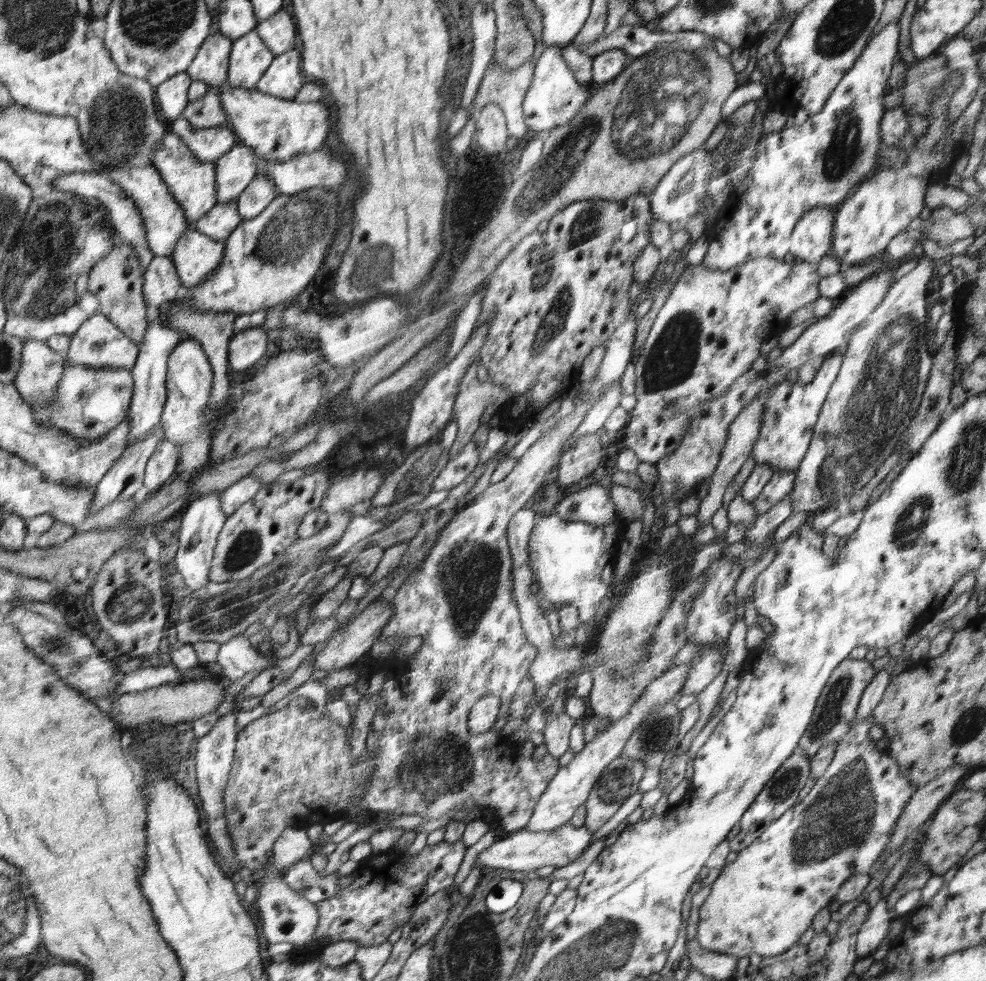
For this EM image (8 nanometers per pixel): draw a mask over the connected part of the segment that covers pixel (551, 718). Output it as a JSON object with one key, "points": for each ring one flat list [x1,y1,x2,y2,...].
{"points":[[551,706,545,710,544,716,546,724,543,743,546,744,547,754,558,758,569,750,570,730,575,725,574,720,568,718,564,711,558,714,551,713]]}

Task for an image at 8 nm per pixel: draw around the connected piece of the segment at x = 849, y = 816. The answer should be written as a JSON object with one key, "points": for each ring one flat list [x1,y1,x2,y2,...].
{"points":[[870,714,852,725,850,732,846,733,838,742,831,764,826,772,815,780,812,790,802,800,796,802,793,808,789,808,780,818,768,825,766,830,758,835,755,842,740,851,735,859,729,861,722,868,719,876,711,884,710,894,700,907,700,920,695,939,702,948,717,953,720,958,727,954,732,954,738,959,748,957,751,954,759,954,763,958,782,954,798,942,798,938,812,924,812,920,815,920,815,917,830,905,831,901,836,899,839,890,848,880,848,877,853,874,870,874,871,869,874,868,877,861,883,856,883,852,887,849,891,834,895,832,895,826,898,824,907,802,911,800,911,797,918,789,908,780,907,776,900,774,900,766,897,766,896,760,892,759,890,754,886,754,886,749,883,751,876,749,874,741,868,735,868,731,874,723,875,718]]}

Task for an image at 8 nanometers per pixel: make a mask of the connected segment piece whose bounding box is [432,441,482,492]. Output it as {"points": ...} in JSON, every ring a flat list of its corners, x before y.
{"points":[[470,441,464,446,464,448,454,458,450,459,448,464,439,472,438,477,432,484,432,491,451,490,454,486,461,484,479,463,481,452,478,451,478,448,480,447,482,446,478,443,474,443,474,441]]}

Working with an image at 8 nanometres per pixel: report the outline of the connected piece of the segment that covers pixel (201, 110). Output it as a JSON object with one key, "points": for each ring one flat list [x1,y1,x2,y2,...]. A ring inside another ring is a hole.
{"points":[[218,90,200,96,189,102,181,112,184,118,197,129,207,129,229,124,226,108,223,106,221,94]]}

